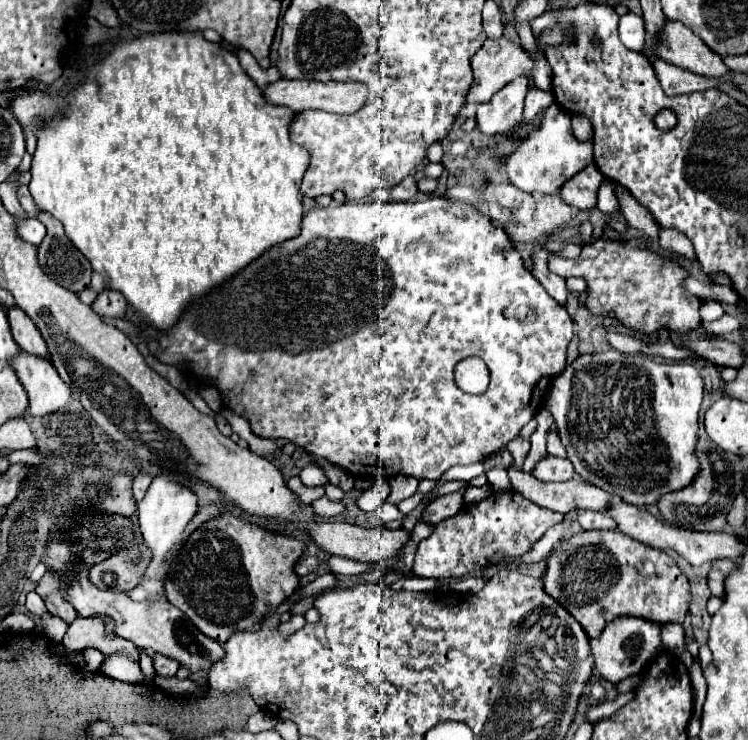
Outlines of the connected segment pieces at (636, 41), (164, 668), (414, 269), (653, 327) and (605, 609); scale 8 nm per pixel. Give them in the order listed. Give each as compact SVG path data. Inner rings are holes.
M621 16L619 38L627 48L641 52L641 48L645 44L645 30L643 30L641 16Z
M155 654L153 666L155 666L155 672L159 676L163 676L163 678L173 678L177 674L177 670L179 670L179 664L175 660L169 660L169 658L161 656L161 654Z
M429 198L425 202L373 202L373 204L341 204L341 206L327 206L327 208L321 208L321 206L315 206L309 214L305 214L303 218L303 226L301 226L301 234L297 238L291 238L289 242L283 242L283 244L277 244L275 248L271 248L269 252L265 252L265 256L257 258L253 264L249 264L247 268L243 268L237 276L233 276L229 282L225 282L225 286L217 288L215 292L209 292L209 296L201 298L197 304L193 304L193 308L189 308L189 312L181 318L181 324L177 324L177 328L173 328L173 332L153 332L153 328L147 328L145 330L147 336L155 338L161 346L157 358L163 362L163 364L177 364L179 360L189 360L195 364L195 374L205 380L205 382L211 382L219 388L221 396L223 396L223 404L227 408L231 408L233 412L237 412L239 416L243 416L245 420L249 420L251 424L251 430L253 434L261 436L261 438L269 438L269 440L277 440L277 438L283 438L283 440L289 440L301 448L305 448L307 452L319 456L319 458L325 458L327 462L331 462L333 466L339 466L347 472L351 472L355 478L359 476L371 476L371 478L393 478L397 474L405 474L405 476L413 476L417 480L439 480L449 468L457 466L457 464L473 464L473 462L481 462L485 460L487 456L499 452L501 448L505 448L517 434L519 430L535 416L535 410L539 408L541 404L541 396L545 396L545 388L551 384L553 376L557 376L565 366L567 366L567 346L573 338L573 320L571 316L567 314L567 310L557 304L547 292L545 288L541 288L541 284L537 284L537 280L531 276L529 270L525 270L523 266L523 260L519 256L519 252L513 248L511 240L507 242L507 234L503 228L493 228L491 226L491 220L477 214L469 204L465 202L451 202L451 200L445 200L445 198ZM387 270L389 270L389 278L391 278L391 292L387 292ZM467 356L479 356L483 358L483 362L487 364L489 372L491 372L491 384L489 388L481 394L481 396L471 396L471 394L465 394L461 392L455 382L453 382L453 368L459 360L467 358Z
M631 238L625 242L619 240L595 240L583 246L581 256L577 260L564 259L558 257L555 253L549 253L549 269L563 278L569 276L581 276L587 282L587 294L591 298L591 314L593 316L607 316L613 314L621 326L641 332L643 336L653 336L661 330L675 332L679 336L685 336L701 326L701 298L693 296L685 288L685 280L689 278L689 272L675 260L663 258L659 252L647 248L643 240Z
M591 530L583 534L573 534L569 540L563 540L549 558L549 568L545 572L545 592L573 614L573 618L585 628L589 638L601 636L605 624L619 616L637 616L657 622L661 626L669 622L681 624L685 620L691 600L689 582L675 566L673 558L669 558L663 550L649 548L617 530Z

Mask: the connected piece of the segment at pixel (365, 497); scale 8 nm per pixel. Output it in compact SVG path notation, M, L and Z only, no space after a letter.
M377 480L369 490L365 490L365 492L359 496L357 504L359 504L359 508L365 510L365 512L373 512L373 510L379 508L383 502L387 502L387 498L389 498L389 484L387 484L385 480Z

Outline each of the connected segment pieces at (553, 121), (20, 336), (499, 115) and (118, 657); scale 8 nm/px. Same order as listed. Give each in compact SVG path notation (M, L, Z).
M553 102L549 108L545 108L543 116L545 118L541 120L541 126L525 140L521 140L517 150L507 158L507 176L511 184L533 196L547 196L557 192L565 180L573 178L577 172L581 172L593 162L593 142L581 142L573 136L569 112L565 112L563 108L559 108L557 102Z
M9 308L7 310L7 318L9 318L9 324L11 324L11 332L13 332L13 338L15 342L19 344L19 348L27 354L33 354L37 358L45 358L45 360L51 360L49 356L49 348L39 332L39 328L35 328L33 320L21 312L21 308Z
M517 78L509 82L493 100L477 106L477 128L487 134L499 134L507 132L523 122L523 108L525 108L525 96L531 88L531 82L527 78Z
M127 652L105 656L101 662L101 674L105 674L107 678L113 678L113 680L129 682L129 684L143 680L139 662L135 658L131 658Z

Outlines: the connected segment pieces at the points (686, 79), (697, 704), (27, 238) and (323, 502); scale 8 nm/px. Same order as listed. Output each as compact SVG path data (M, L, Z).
M657 58L653 62L655 74L661 82L661 88L665 94L669 96L677 96L677 94L689 94L689 92L697 92L697 90L709 90L715 86L715 80L705 80L703 76L697 74L689 74L683 68L671 66L669 62L663 62L661 58Z
M693 662L693 666L689 668L689 680L691 680L691 686L693 686L693 694L695 694L695 700L693 700L693 716L701 716L701 708L703 708L703 702L705 702L705 678L703 678L703 672L699 668L699 662Z
M13 216L15 218L15 230L17 230L17 236L23 240L23 242L29 242L33 246L39 246L41 240L45 238L45 226L37 220L37 218L19 218L19 216Z
M325 496L319 498L319 500L315 500L311 506L313 506L315 514L325 516L325 518L331 518L331 516L337 516L337 514L343 512L343 504L341 504L341 502L331 502L331 500L327 500Z

